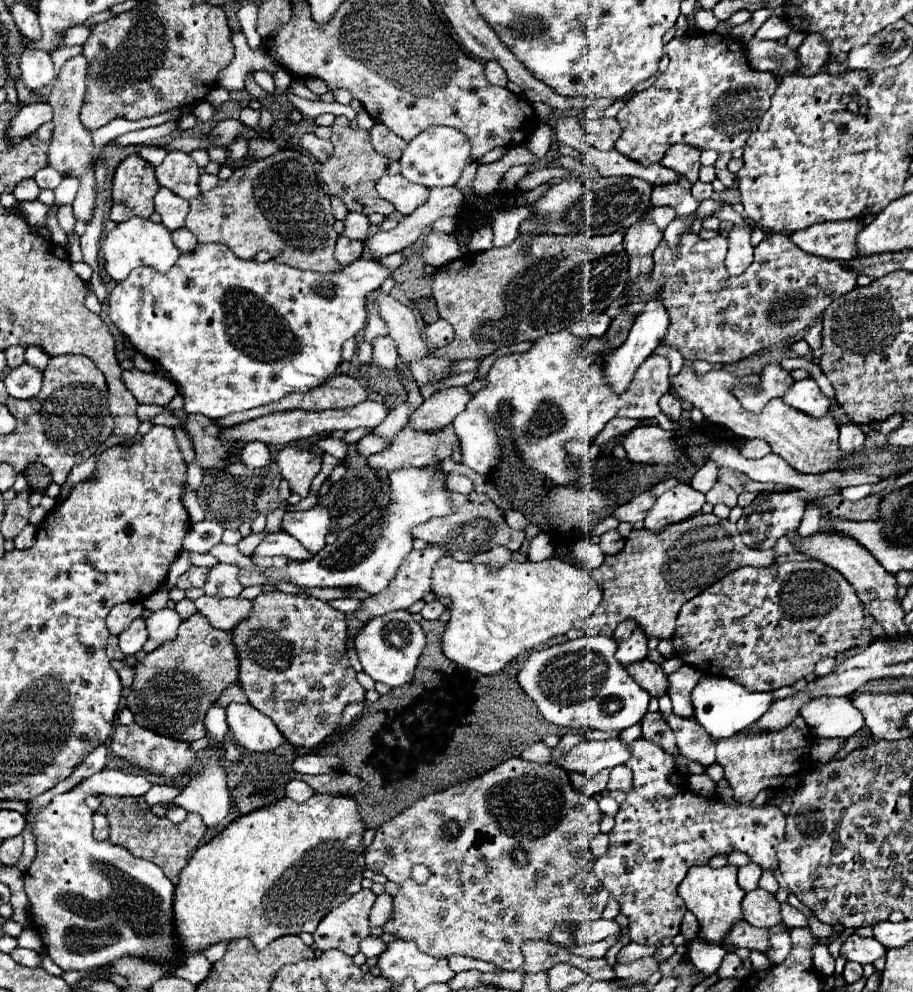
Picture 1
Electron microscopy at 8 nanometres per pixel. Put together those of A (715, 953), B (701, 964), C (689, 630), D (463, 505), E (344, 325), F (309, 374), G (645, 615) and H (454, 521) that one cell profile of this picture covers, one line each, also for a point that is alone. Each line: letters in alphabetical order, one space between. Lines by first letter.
A B
C
D H
E F
G

